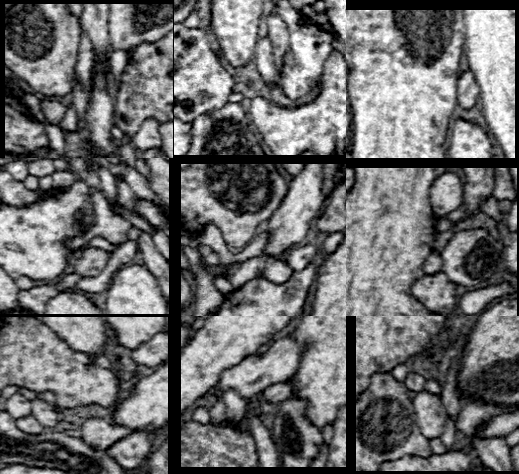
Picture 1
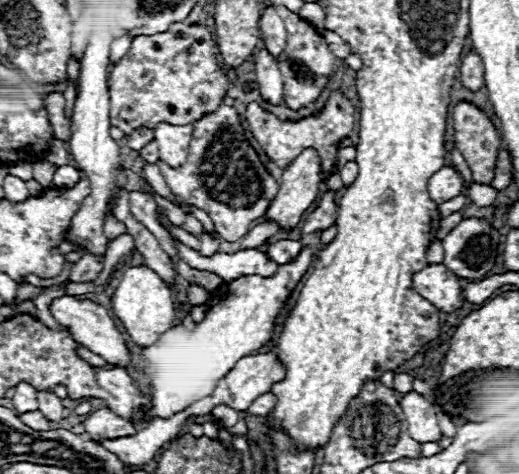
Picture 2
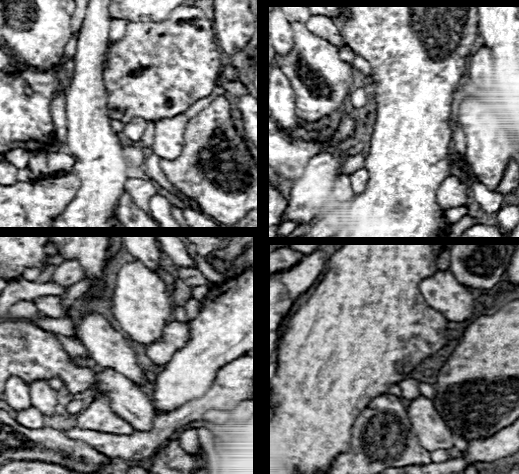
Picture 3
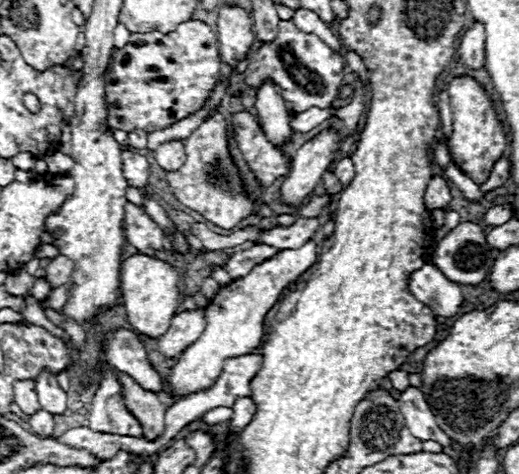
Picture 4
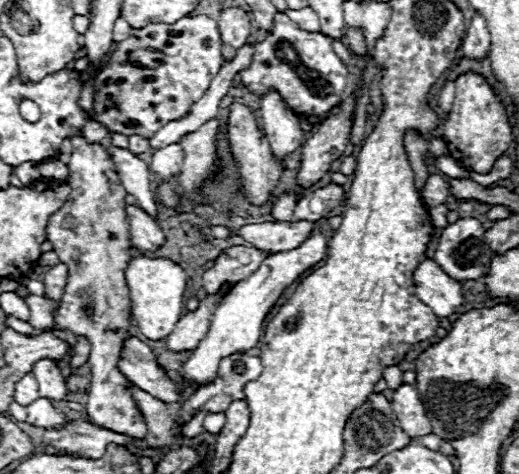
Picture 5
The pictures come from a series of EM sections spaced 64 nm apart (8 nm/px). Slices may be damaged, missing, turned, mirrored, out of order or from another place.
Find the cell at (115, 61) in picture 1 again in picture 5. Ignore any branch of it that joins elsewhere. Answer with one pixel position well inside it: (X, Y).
(122, 30)

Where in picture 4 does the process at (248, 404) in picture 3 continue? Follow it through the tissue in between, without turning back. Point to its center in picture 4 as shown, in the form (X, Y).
(245, 408)

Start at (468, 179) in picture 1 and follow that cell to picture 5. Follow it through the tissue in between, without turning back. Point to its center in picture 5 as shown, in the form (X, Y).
(477, 132)

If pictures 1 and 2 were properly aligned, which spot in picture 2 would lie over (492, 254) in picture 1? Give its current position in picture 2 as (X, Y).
(494, 244)

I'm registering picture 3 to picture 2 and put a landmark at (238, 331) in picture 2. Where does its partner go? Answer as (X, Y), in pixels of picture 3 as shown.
(231, 331)

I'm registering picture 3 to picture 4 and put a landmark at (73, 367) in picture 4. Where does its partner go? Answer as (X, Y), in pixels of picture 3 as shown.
(67, 366)

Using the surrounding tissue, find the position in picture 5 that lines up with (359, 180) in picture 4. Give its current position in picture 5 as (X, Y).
(363, 178)

